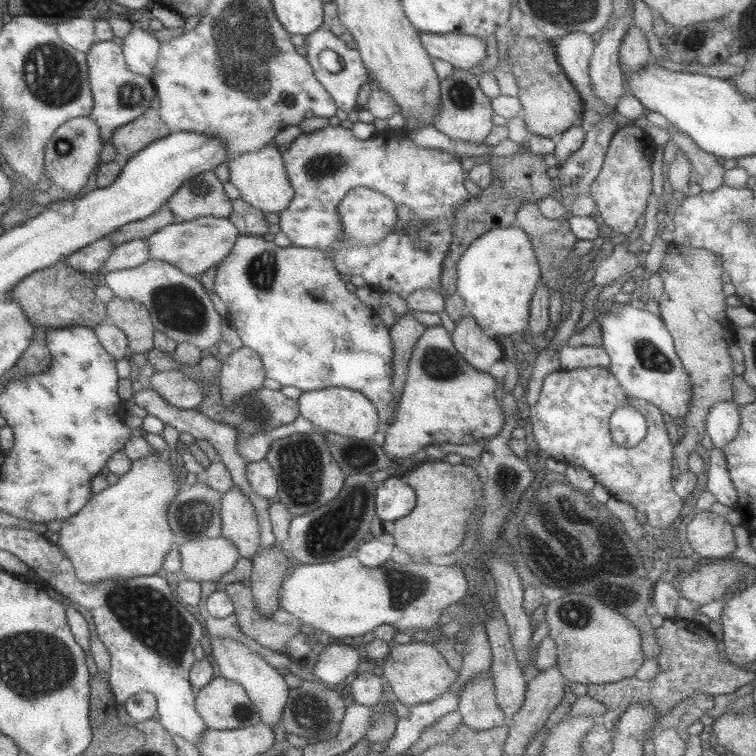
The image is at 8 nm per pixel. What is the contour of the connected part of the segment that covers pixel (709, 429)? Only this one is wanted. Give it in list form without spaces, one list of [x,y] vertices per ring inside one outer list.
[[[718,401],[707,416],[706,433],[714,447],[723,449],[737,434],[740,428],[739,404],[732,401]]]

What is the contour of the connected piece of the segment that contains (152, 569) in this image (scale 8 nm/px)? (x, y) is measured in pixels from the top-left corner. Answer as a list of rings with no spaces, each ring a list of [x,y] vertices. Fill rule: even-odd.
[[[158,451],[158,456],[154,454],[133,461],[131,469],[116,484],[93,494],[88,505],[63,522],[58,546],[71,560],[75,576],[80,581],[94,585],[110,578],[153,576],[163,568],[173,543],[173,531],[169,526],[167,513],[169,505],[182,489],[168,455]]]

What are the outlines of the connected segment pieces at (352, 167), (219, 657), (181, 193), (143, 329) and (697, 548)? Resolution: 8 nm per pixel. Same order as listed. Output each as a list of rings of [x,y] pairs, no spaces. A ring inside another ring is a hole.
[[[328,125],[310,133],[302,133],[290,144],[282,148],[283,162],[294,187],[293,199],[280,215],[279,226],[292,245],[318,250],[334,249],[336,270],[340,274],[362,276],[366,284],[383,291],[395,292],[407,299],[416,289],[432,288],[445,298],[446,291],[440,289],[443,262],[452,244],[452,223],[456,220],[456,207],[461,207],[470,199],[464,184],[466,171],[461,160],[453,154],[439,149],[424,148],[414,144],[408,136],[400,136],[398,129],[390,129],[386,134],[377,134],[370,140],[356,138],[352,130],[342,125]],[[356,187],[372,188],[385,194],[398,208],[398,220],[390,234],[373,245],[350,245],[342,240],[342,221],[338,215],[338,204],[347,191]],[[408,223],[414,223],[414,234],[408,234]]]
[[[215,637],[211,640],[212,656],[219,666],[220,676],[240,683],[256,708],[260,712],[261,722],[276,726],[282,720],[282,714],[289,697],[289,686],[284,681],[284,671],[272,667],[256,652],[230,638]]]
[[[214,171],[195,175],[186,181],[167,202],[172,213],[174,213],[174,215],[176,214],[176,216],[181,216],[184,221],[203,216],[228,218],[230,213],[232,213],[232,199],[226,194],[224,185]]]
[[[115,296],[107,303],[106,309],[108,321],[126,333],[129,357],[135,353],[146,354],[154,348],[153,336],[156,329],[152,324],[150,312],[140,301]]]
[[[710,511],[695,513],[686,528],[690,547],[703,561],[729,558],[736,551],[733,525],[720,514]]]

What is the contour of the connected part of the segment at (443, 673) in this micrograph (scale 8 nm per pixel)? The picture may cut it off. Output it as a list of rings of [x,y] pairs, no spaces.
[[[429,641],[409,644],[394,644],[383,667],[384,679],[400,702],[413,707],[416,704],[432,702],[448,691],[459,679],[459,674],[448,665],[444,656]]]

